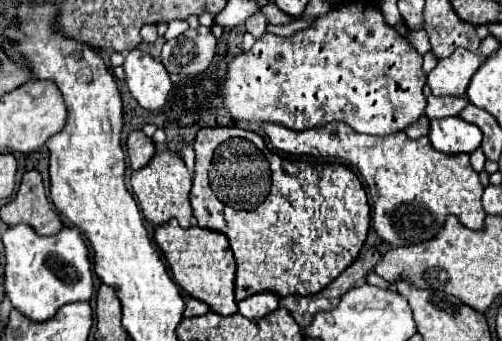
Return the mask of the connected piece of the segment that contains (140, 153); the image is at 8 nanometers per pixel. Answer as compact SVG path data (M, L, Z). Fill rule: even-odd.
M132 132L128 136L128 156L130 156L130 166L132 170L140 170L144 168L144 164L150 162L150 158L156 154L156 148L154 148L154 142L152 138L148 138L144 132Z

